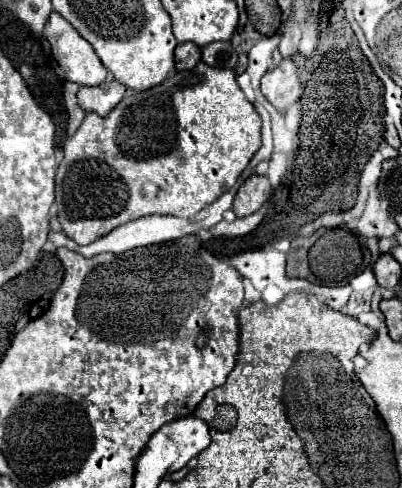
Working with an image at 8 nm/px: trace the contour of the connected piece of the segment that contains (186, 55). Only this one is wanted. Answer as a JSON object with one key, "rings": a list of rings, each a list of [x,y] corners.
{"rings":[[[179,44],[175,48],[175,68],[177,70],[191,70],[201,60],[201,48],[197,44]]]}

